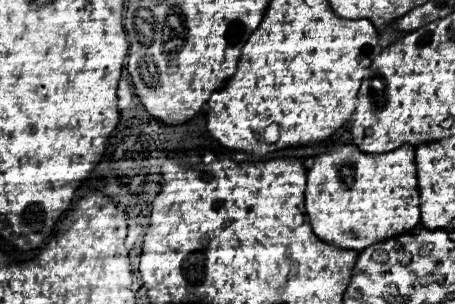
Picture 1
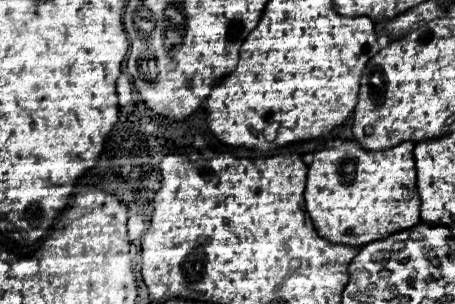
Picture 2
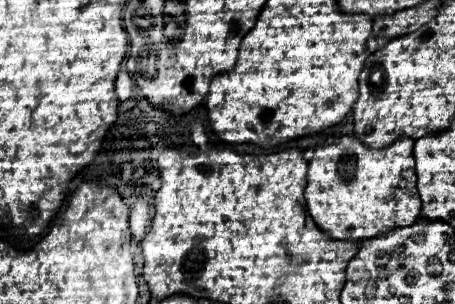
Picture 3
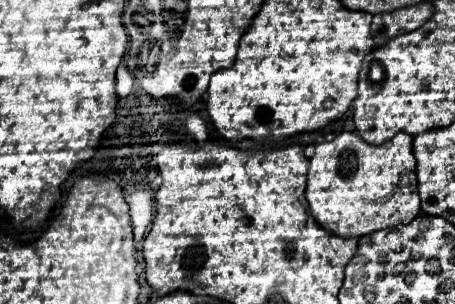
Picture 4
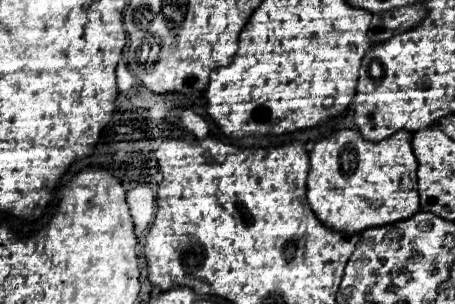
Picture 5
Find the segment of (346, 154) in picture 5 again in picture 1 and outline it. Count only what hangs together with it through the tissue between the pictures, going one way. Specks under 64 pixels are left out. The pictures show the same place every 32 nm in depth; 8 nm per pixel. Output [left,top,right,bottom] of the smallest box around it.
[306,144,420,254]

